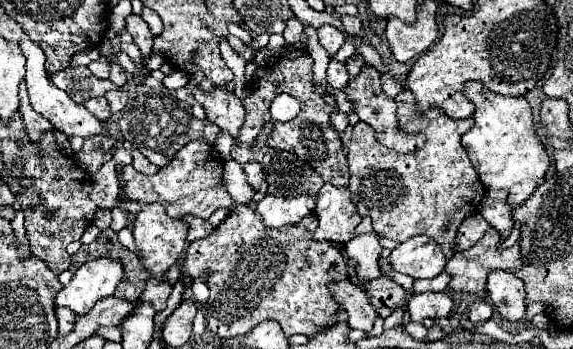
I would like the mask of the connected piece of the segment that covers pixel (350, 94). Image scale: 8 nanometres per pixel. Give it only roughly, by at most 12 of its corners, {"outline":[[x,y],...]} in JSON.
{"outline":[[363,67],[343,91],[359,119],[399,153],[423,147],[399,131],[397,105],[381,91],[381,73]]}

